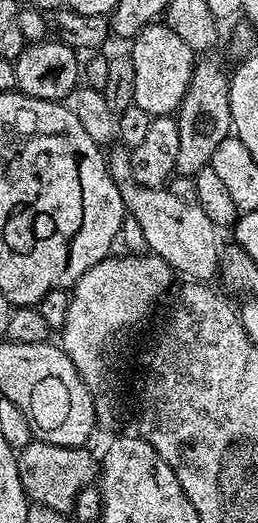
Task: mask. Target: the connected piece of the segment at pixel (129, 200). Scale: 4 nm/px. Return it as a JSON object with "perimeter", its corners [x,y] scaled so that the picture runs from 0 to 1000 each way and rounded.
{"perimeter":[[[434,275],[415,281],[411,308],[419,327],[442,344],[457,371],[473,377],[484,403],[527,421],[527,428],[585,484],[612,488],[667,511],[686,526],[717,524],[729,535],[795,543],[841,530],[853,512],[857,465],[837,465],[845,434],[822,426],[814,413],[783,405],[767,388],[702,382],[647,358],[593,358],[535,352],[519,340],[512,296],[500,281]]]}

